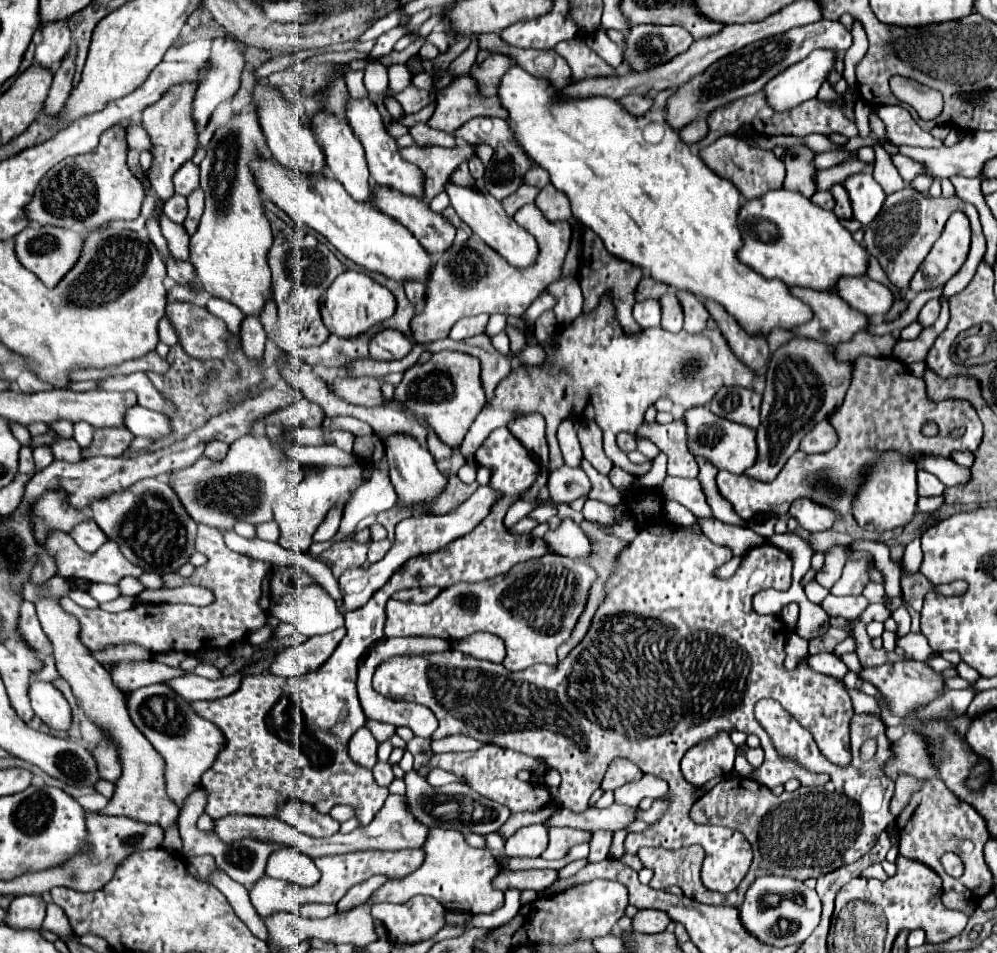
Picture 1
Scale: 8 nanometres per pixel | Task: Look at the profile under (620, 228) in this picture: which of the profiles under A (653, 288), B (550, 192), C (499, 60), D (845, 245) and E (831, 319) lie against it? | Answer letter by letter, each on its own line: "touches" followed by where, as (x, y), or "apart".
A: touches (657, 281)
B: touches (565, 195)
C: touches (503, 74)
D: touches (746, 263)
E: touches (803, 303)

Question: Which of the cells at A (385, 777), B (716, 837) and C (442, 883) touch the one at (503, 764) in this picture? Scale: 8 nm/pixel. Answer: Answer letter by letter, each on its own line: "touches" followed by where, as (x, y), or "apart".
A: apart
B: touches (512, 749)
C: apart

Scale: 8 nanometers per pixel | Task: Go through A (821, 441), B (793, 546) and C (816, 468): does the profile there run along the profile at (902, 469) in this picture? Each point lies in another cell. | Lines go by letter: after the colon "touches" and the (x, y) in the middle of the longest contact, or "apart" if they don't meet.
A: apart
B: apart
C: touches (876, 463)

